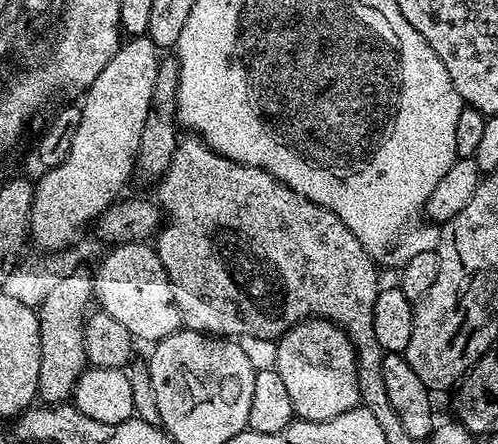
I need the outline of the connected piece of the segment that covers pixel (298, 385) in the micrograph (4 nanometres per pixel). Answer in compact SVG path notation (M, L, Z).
M310 318L287 330L276 341L277 366L283 386L291 397L294 417L303 420L330 420L358 407L361 391L357 385L357 354L353 343L338 324Z

